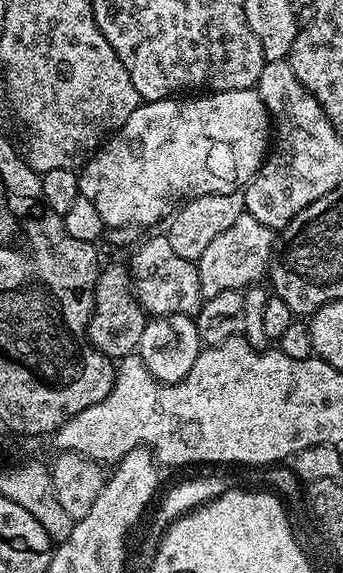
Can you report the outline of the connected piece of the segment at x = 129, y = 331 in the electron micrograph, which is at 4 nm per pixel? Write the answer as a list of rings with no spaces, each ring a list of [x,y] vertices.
[[[122,262],[106,264],[99,270],[97,283],[94,287],[94,311],[91,313],[88,340],[102,355],[111,361],[120,361],[126,355],[137,352],[138,342],[144,333],[148,315],[132,288],[129,268]]]

